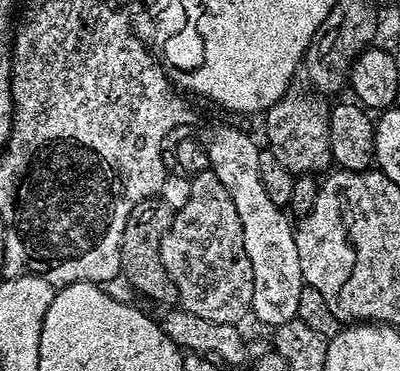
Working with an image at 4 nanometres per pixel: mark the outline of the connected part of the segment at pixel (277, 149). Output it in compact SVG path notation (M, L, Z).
M290 89L286 91L285 96L263 115L265 135L269 138L268 150L272 151L273 156L287 170L293 172L294 176L316 176L317 171L326 170L325 172L328 172L333 163L331 137L329 136L330 104L316 90L308 90Z

